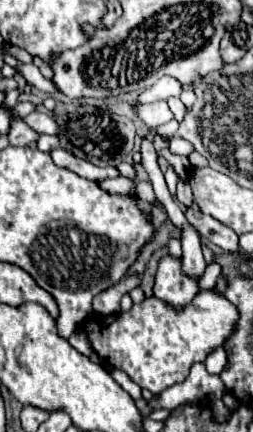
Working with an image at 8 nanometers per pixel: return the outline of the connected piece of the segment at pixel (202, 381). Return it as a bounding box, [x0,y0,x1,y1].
[148,363,224,409]

